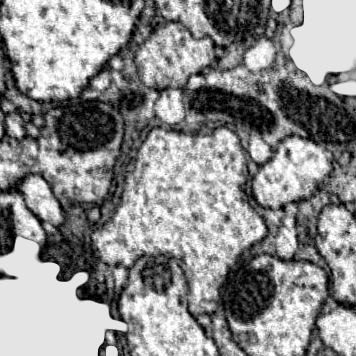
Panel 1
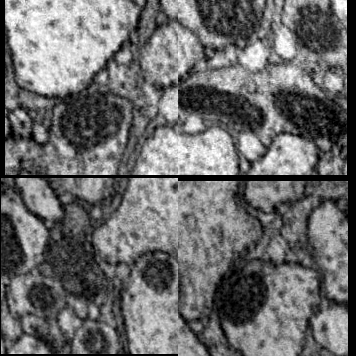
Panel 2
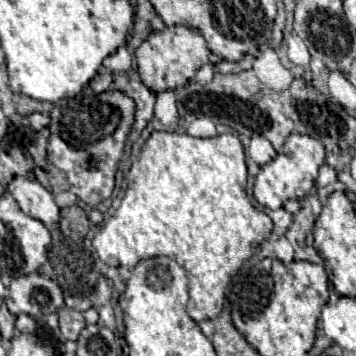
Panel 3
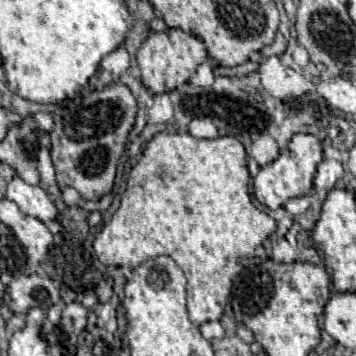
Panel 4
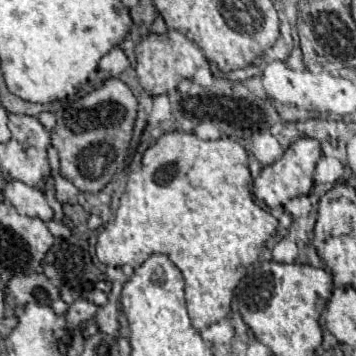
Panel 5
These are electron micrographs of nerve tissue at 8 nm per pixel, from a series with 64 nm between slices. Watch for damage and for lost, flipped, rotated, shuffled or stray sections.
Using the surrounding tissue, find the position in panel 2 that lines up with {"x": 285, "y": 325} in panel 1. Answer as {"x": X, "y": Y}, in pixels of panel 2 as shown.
{"x": 277, "y": 328}

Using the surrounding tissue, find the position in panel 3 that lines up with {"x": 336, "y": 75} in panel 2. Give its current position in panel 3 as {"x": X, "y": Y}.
{"x": 345, "y": 78}

